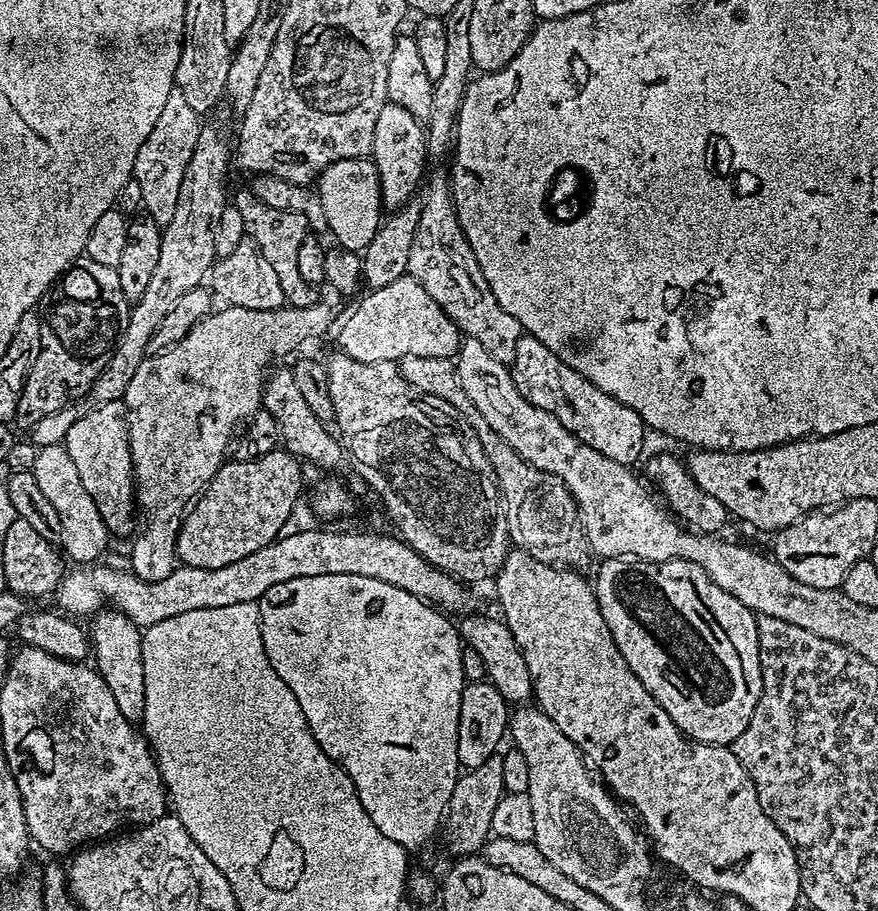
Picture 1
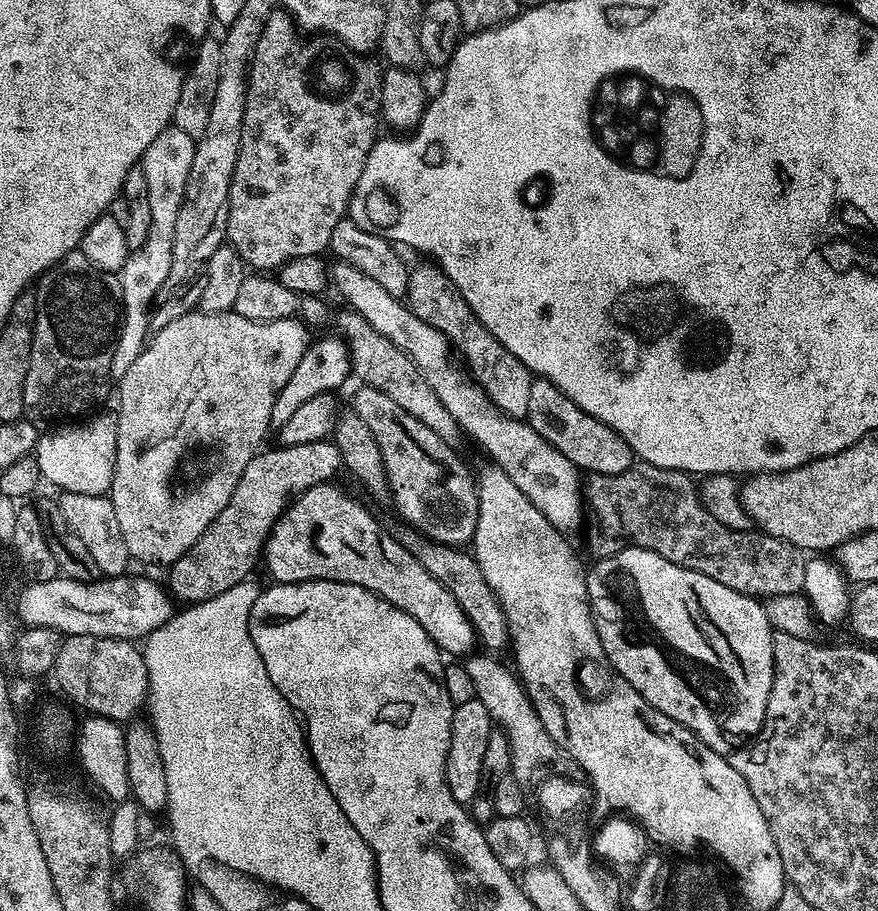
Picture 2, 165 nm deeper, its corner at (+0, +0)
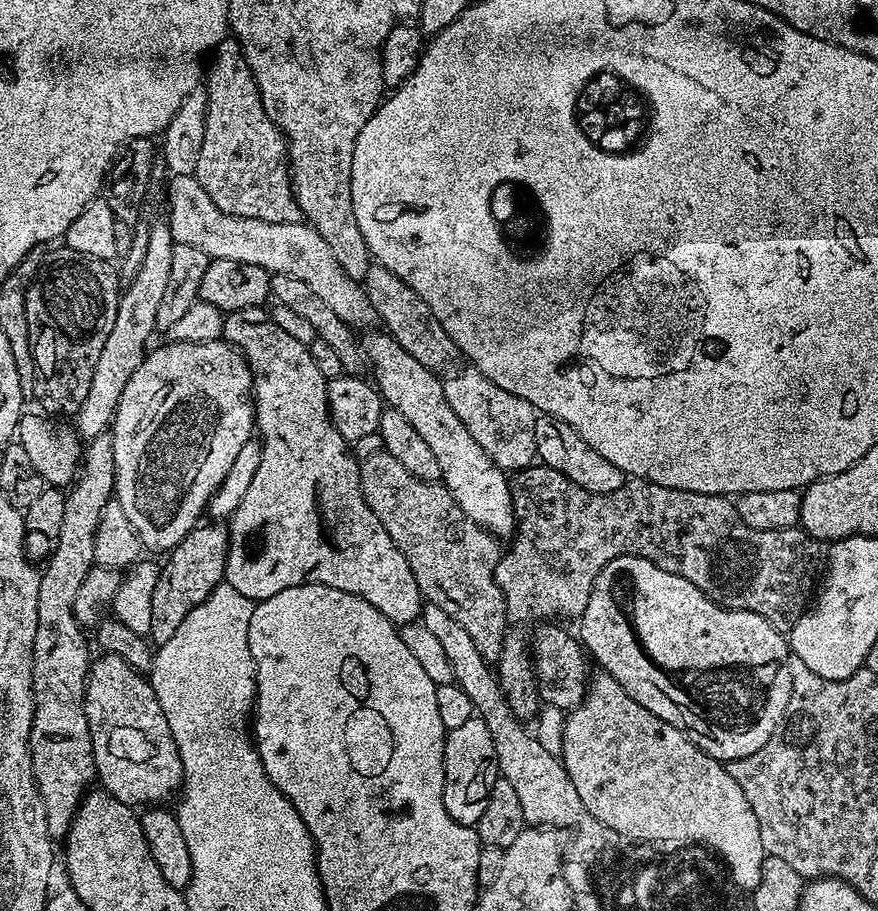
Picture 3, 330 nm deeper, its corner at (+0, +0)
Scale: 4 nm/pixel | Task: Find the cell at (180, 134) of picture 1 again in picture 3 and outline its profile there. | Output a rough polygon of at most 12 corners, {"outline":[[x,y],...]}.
{"outline":[[153,223],[94,365],[75,431],[109,431],[122,390],[149,351],[174,262],[171,230]]}

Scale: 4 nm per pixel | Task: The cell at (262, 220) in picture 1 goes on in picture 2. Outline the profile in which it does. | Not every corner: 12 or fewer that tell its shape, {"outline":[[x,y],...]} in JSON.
{"outline":[[287,12],[252,49],[226,240],[264,274],[329,251],[382,79]]}

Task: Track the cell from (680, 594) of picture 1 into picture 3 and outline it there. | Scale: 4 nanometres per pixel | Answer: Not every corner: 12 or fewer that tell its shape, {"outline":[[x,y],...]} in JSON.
{"outline":[[646,558],[579,616],[587,655],[727,762],[787,717],[785,633]]}

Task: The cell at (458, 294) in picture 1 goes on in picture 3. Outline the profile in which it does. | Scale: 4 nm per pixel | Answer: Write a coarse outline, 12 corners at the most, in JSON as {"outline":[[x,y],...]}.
{"outline":[[476,368],[443,377],[450,410],[497,468],[537,459],[535,406]]}

